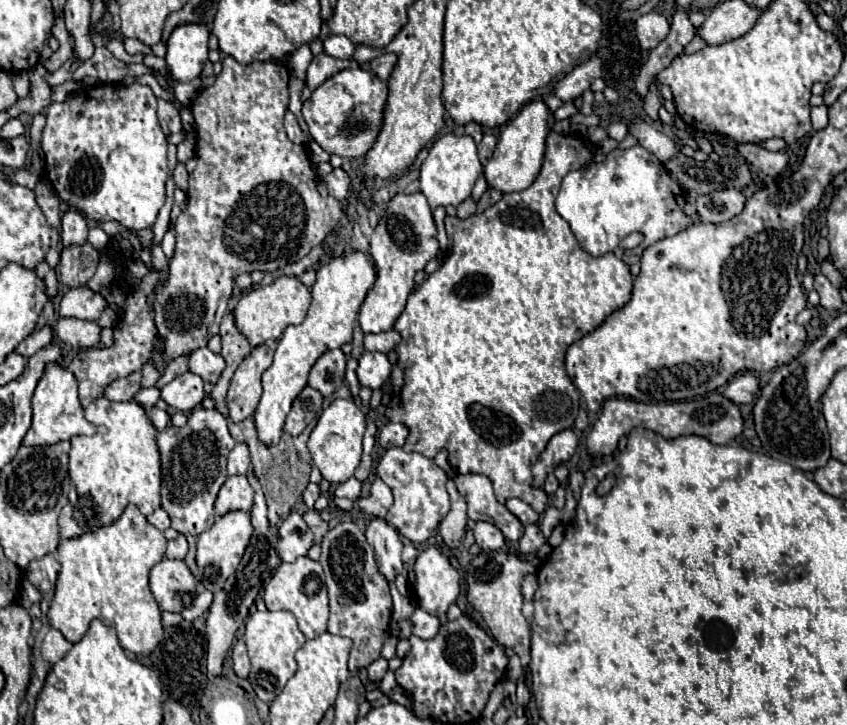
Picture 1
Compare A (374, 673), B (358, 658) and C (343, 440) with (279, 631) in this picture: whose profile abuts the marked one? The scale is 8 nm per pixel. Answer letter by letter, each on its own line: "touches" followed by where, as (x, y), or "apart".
A: apart
B: apart
C: apart

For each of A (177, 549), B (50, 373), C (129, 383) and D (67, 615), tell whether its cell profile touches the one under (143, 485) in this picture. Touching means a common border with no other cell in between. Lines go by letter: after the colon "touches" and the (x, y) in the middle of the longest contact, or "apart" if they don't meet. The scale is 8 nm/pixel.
A: apart
B: touches (90, 423)
C: touches (117, 401)
D: touches (109, 523)

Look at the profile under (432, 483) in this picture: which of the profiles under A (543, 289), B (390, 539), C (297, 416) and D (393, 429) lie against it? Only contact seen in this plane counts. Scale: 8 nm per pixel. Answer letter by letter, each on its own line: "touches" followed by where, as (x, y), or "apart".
A: touches (417, 452)
B: touches (392, 526)
C: apart
D: touches (391, 447)

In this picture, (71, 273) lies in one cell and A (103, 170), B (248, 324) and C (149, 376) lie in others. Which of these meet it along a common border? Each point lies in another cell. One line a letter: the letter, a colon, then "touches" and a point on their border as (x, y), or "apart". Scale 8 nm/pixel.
A: apart
B: apart
C: apart

